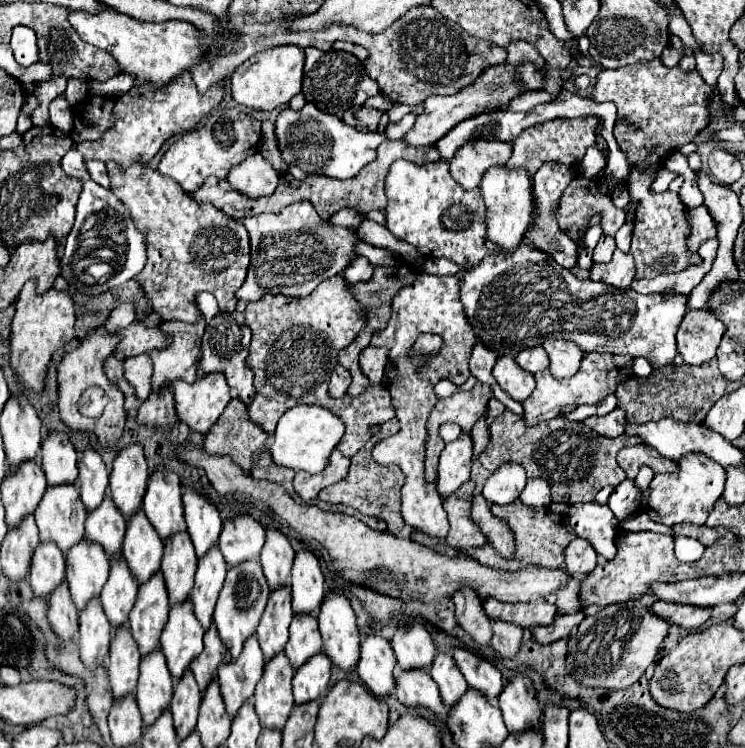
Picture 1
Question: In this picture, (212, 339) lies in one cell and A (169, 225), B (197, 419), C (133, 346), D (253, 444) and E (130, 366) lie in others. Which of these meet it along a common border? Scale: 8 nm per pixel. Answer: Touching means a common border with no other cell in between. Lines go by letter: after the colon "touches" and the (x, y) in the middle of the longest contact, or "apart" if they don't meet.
A: touches (228, 312)
B: touches (223, 379)
C: apart
D: touches (240, 400)
E: apart

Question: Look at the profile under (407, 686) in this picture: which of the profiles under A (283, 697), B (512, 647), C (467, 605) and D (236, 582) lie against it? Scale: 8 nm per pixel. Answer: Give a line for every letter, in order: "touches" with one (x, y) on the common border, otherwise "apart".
A: apart
B: apart
C: apart
D: apart

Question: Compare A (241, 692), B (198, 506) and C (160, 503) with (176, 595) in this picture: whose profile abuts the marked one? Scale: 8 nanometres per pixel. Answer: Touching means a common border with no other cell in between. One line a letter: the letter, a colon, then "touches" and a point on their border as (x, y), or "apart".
A: apart
B: touches (192, 544)
C: touches (175, 535)

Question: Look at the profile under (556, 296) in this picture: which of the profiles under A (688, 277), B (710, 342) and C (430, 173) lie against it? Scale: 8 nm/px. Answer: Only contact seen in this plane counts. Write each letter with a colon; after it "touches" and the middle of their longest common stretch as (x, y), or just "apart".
A: touches (657, 293)
B: touches (677, 330)
C: touches (478, 263)

